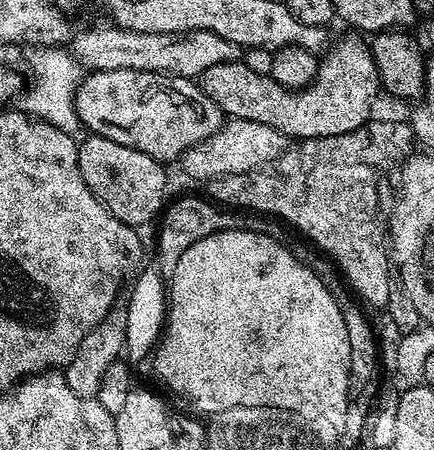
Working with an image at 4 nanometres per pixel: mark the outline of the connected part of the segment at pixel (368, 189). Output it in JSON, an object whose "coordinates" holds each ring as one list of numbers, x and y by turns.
{"coordinates":[[371,118,360,129,352,129,352,133,295,142,268,165,248,173,232,173,228,177,211,179,205,184,204,191,213,202,223,207,245,209,250,213,263,211,266,215,275,215,291,223,300,234,307,235,322,250,319,252,333,260,348,280,349,286,367,304,370,302,372,306,382,309,392,290,392,255,388,250,387,224,383,216,382,219,378,216,378,171,386,171,394,166,397,168,405,163,415,150,416,140,413,126,409,122,393,123,390,119,378,118]]}

